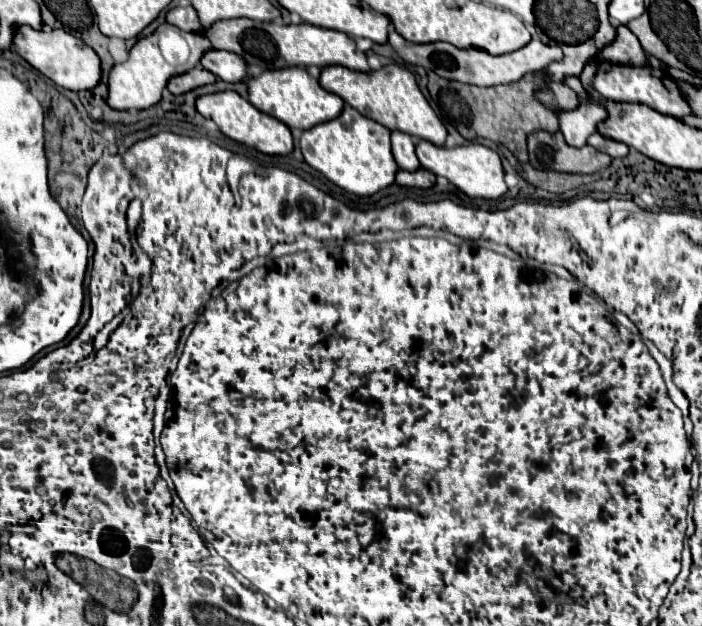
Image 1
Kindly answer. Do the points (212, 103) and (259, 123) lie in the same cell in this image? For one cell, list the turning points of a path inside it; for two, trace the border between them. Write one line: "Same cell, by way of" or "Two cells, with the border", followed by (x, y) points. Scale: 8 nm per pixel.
Same cell, by way of (238, 111), (256, 115)

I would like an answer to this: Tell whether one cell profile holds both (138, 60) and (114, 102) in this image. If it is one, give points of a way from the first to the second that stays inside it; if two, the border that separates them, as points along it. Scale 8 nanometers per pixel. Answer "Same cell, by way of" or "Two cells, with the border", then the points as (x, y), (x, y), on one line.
Same cell, by way of (117, 78)

